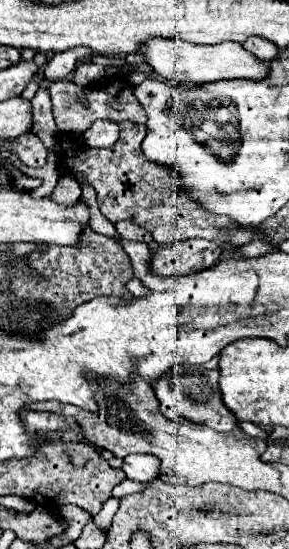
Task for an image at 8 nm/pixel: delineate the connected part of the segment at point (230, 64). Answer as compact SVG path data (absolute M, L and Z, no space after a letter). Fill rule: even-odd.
M155 38L139 50L143 56L147 56L149 66L161 74L167 80L177 80L177 82L191 82L191 84L205 84L205 82L217 82L217 80L233 80L233 78L243 78L243 80L267 80L271 72L271 62L257 60L251 56L251 52L243 50L241 44L237 42L221 42L213 46L199 46L199 44L187 44L183 40L163 40Z

